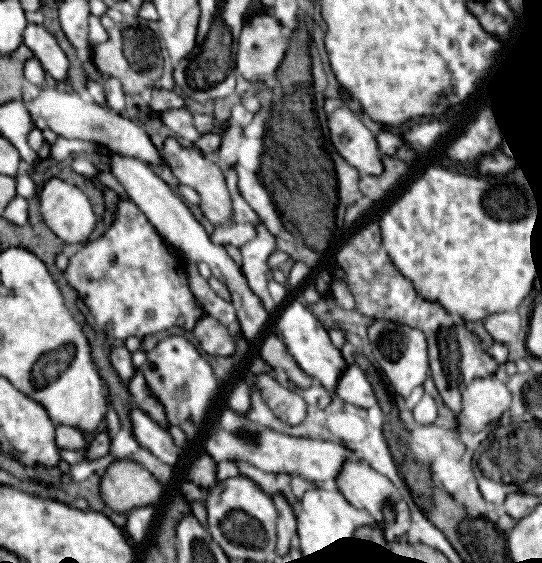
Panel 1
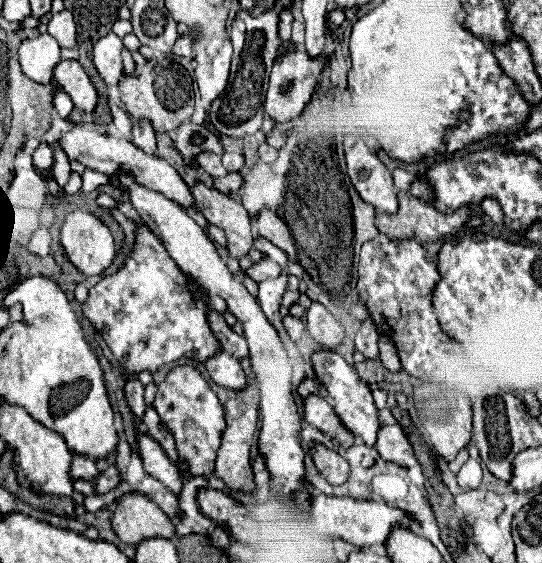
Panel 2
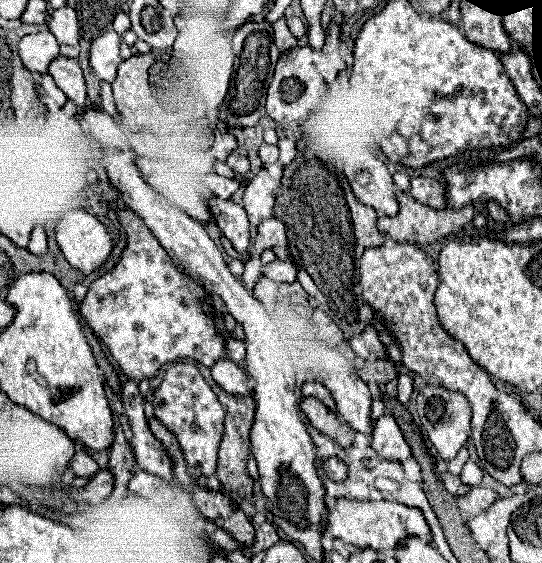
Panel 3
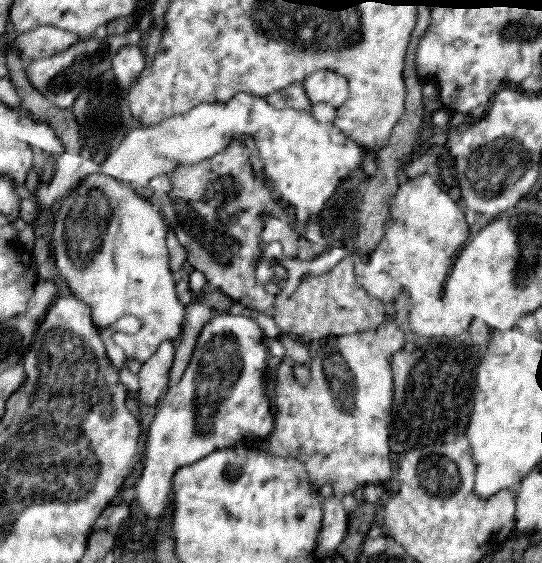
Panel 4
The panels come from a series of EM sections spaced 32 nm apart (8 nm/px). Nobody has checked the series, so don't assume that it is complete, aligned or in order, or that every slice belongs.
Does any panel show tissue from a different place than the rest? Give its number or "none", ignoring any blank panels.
4

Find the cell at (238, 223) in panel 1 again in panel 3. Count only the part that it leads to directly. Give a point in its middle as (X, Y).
(280, 272)

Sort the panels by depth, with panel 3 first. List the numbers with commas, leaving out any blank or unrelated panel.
3, 2, 1

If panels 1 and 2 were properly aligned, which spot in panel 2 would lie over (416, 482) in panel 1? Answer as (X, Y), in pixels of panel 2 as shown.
(458, 546)

